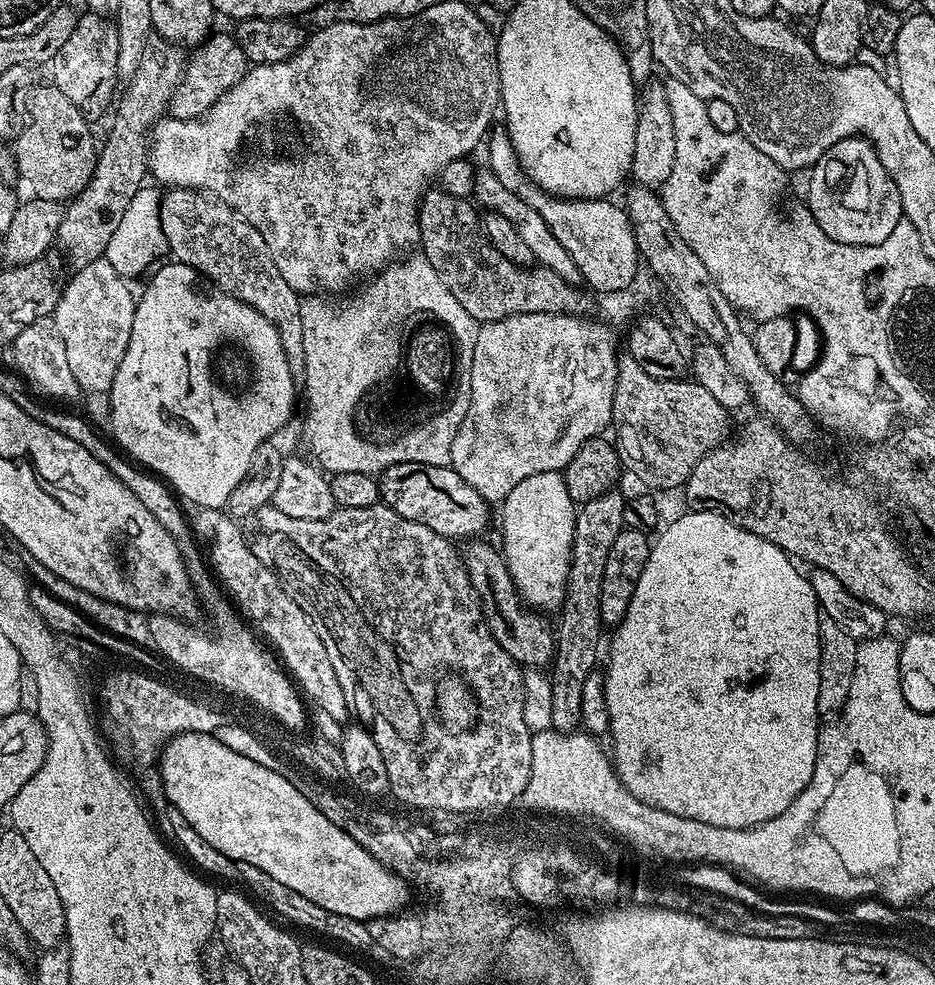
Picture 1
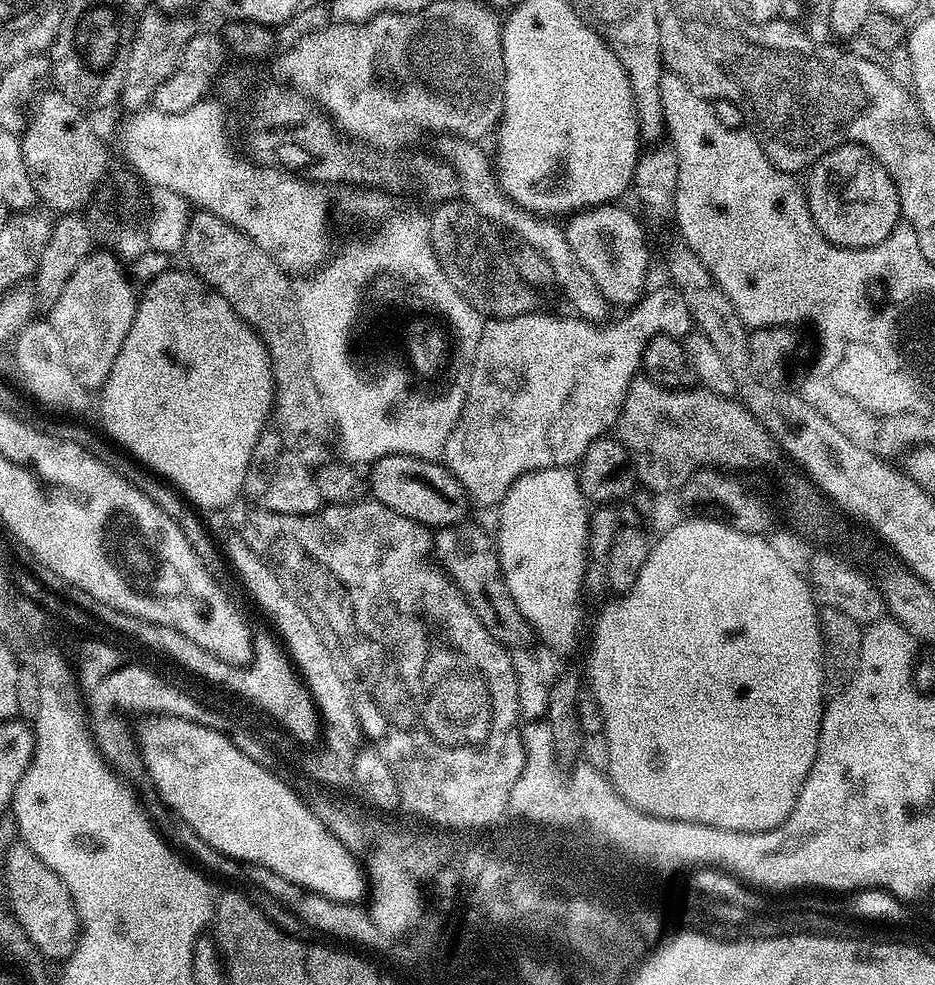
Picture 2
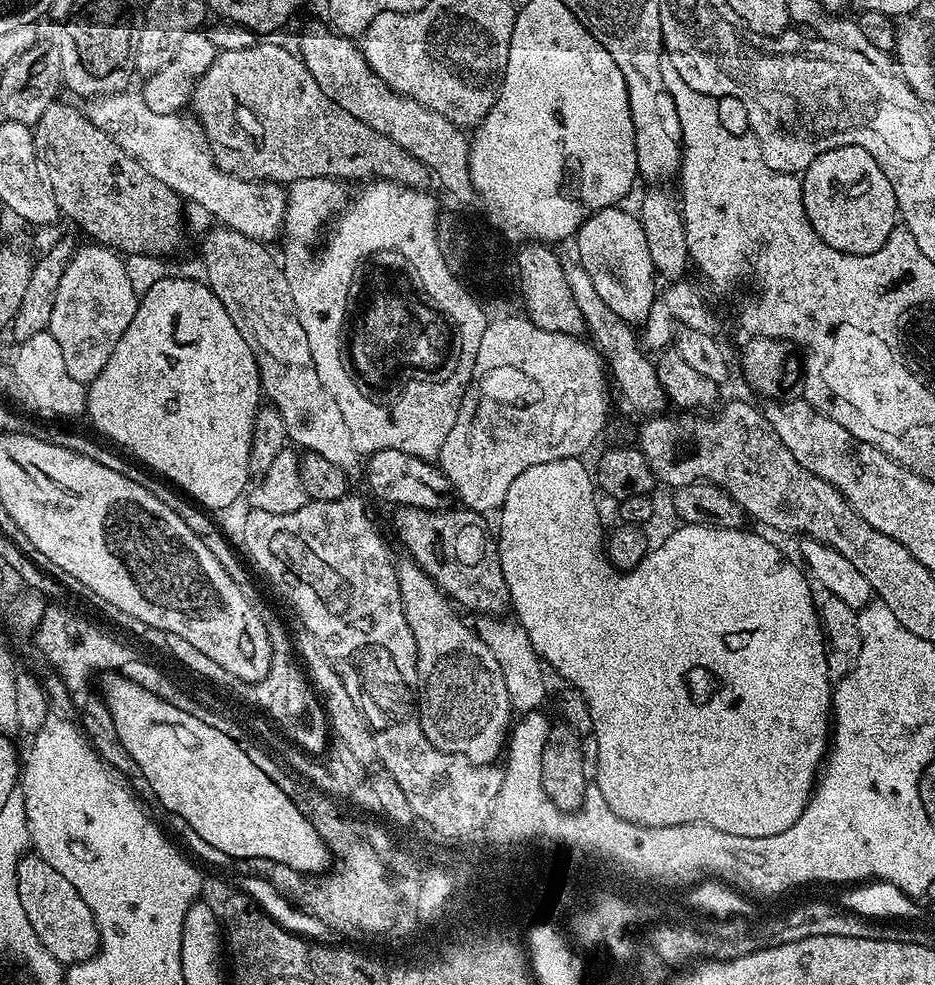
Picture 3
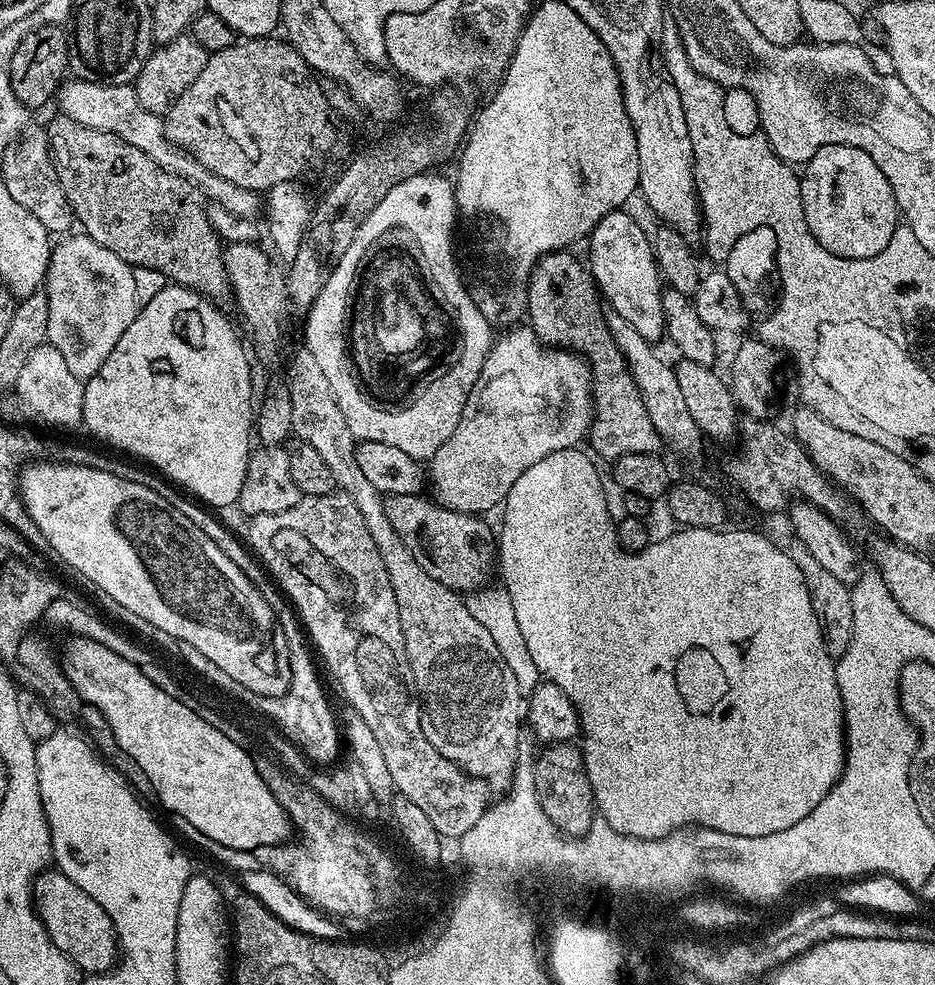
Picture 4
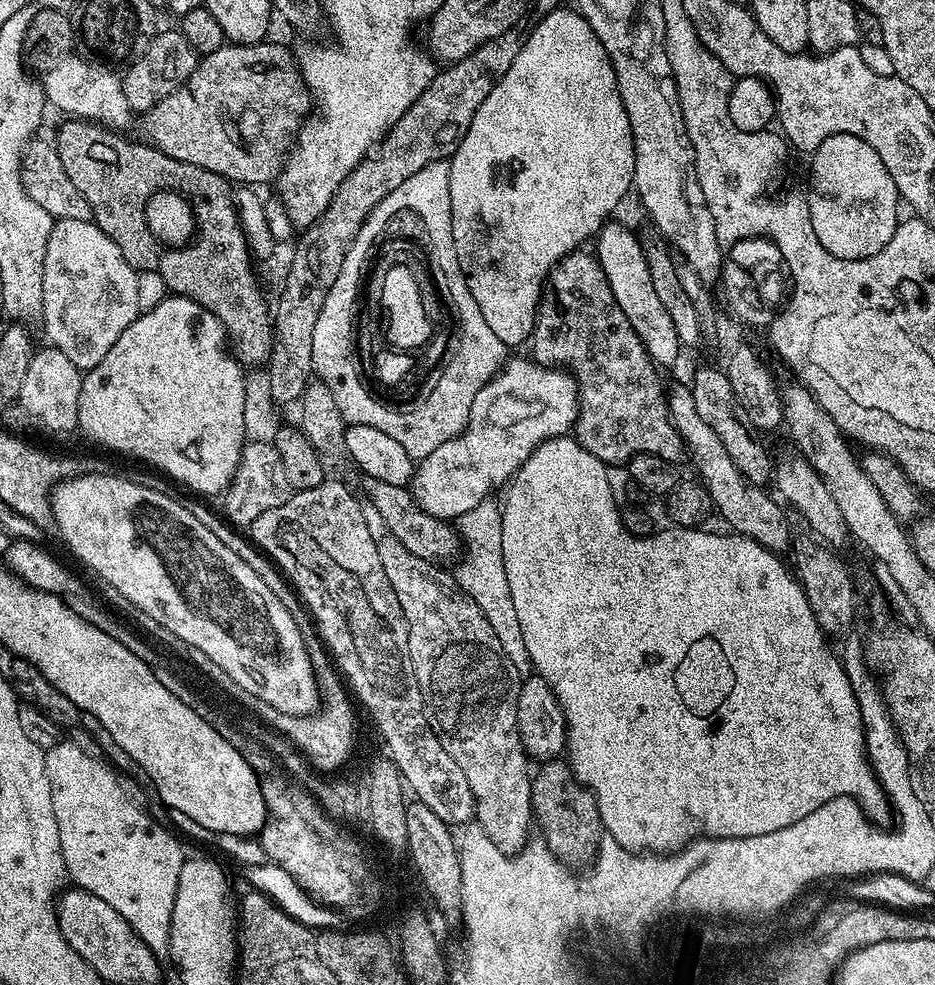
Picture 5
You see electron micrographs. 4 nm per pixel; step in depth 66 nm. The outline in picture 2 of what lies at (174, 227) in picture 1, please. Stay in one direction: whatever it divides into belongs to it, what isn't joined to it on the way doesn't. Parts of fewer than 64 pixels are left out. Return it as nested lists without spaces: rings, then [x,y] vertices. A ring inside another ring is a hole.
[[[203,210],[197,211],[189,222],[188,236],[182,252],[184,256],[188,255],[187,267],[214,291],[222,294],[222,298],[226,298],[226,302],[234,306],[236,313],[251,324],[259,334],[261,342],[268,347],[272,377],[276,383],[275,415],[277,417],[280,415],[281,422],[292,432],[309,432],[312,436],[322,435],[327,428],[330,428],[330,413],[327,404],[324,403],[323,394],[318,390],[310,374],[310,354],[306,350],[306,334],[302,334],[300,311],[296,305],[296,293],[289,273],[279,268],[274,258],[270,258],[270,254],[266,254],[266,250],[262,250],[262,246],[258,246],[258,242],[251,240],[242,230],[230,226],[230,222],[218,218],[214,213]]]

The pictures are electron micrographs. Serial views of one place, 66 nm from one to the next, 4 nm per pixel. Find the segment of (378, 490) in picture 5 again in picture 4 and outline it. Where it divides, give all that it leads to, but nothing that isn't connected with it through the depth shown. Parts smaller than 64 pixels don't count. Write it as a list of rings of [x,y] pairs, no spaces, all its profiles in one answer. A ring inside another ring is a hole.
[[[398,494],[384,496],[386,518],[406,542],[414,562],[450,590],[471,594],[483,589],[494,576],[494,565],[498,560],[498,548],[494,543],[494,532],[483,524],[479,515],[470,512],[455,512],[437,504],[435,499],[424,494]]]

